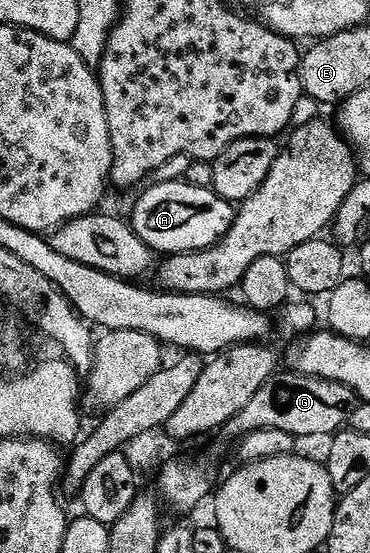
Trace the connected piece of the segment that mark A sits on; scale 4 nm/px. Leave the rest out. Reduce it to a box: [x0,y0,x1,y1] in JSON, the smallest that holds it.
[128,179,235,256]

